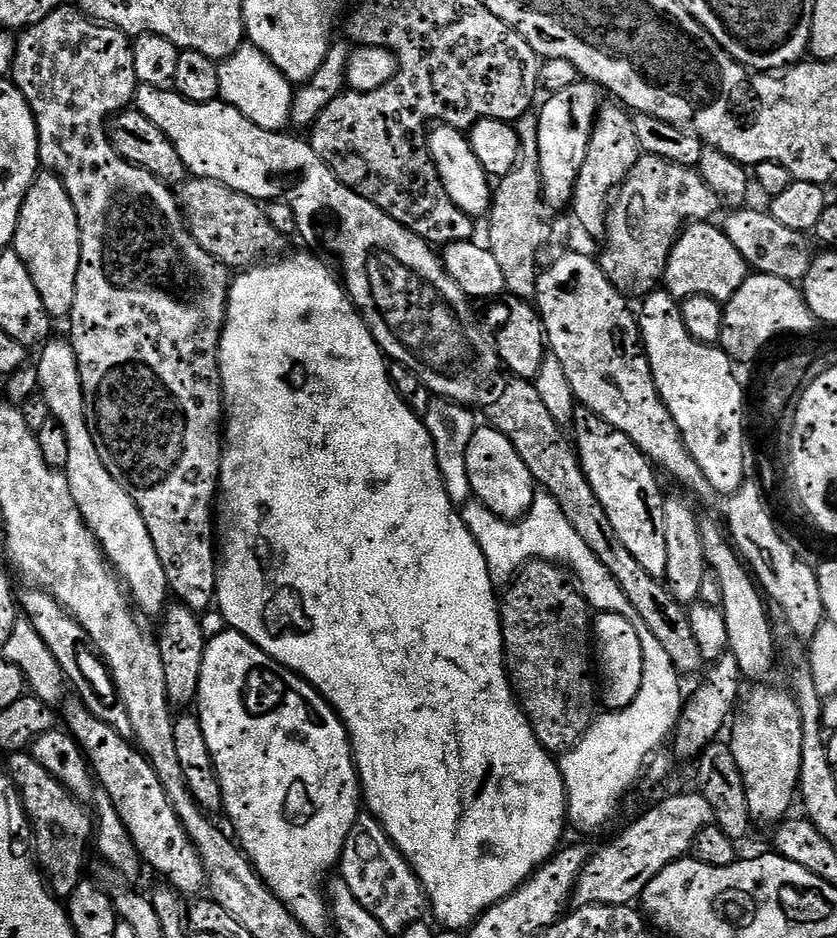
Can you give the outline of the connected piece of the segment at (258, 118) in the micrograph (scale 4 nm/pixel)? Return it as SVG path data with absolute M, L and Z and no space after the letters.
M251 46L241 47L227 60L219 65L220 69L220 95L223 103L244 108L242 115L248 112L246 119L267 132L283 132L289 127L292 119L292 102L294 88L284 88L285 77L275 68L268 58L261 54L257 48Z

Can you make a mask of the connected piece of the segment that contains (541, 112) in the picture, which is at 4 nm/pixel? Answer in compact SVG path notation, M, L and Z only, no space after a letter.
M578 82L561 92L553 92L538 109L538 150L540 151L540 180L544 184L544 202L549 206L567 205L572 198L586 150L592 141L592 128L602 107L602 92L591 82Z

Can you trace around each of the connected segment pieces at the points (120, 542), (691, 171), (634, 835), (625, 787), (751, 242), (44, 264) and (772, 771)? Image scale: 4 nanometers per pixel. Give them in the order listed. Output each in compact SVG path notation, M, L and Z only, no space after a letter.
M56 339L47 341L48 352L42 353L38 361L40 392L44 396L45 406L52 411L53 418L64 431L64 444L68 447L66 475L70 482L70 494L82 514L84 524L92 531L105 558L126 585L133 605L145 617L159 617L170 600L166 570L158 558L158 550L154 550L150 530L146 530L146 522L138 506L130 498L130 494L126 494L126 490L122 490L122 486L114 482L110 470L106 470L98 454L98 446L94 446L92 431L86 422L80 367L72 345L67 339Z
M641 155L608 209L604 253L598 256L601 270L621 295L647 296L663 281L672 247L685 225L711 221L719 208L720 197L715 196L695 167Z
M699 791L668 796L641 820L630 825L609 848L593 851L580 872L574 900L577 905L628 906L643 897L646 886L663 868L693 851L698 834L713 823L712 807Z
M537 494L532 509L515 522L504 520L473 498L463 505L464 524L470 534L478 542L482 554L486 558L486 566L490 570L493 585L507 586L512 583L517 572L525 564L534 560L555 562L569 569L580 585L580 593L588 601L589 609L597 613L609 612L622 614L634 631L638 633L638 642L642 642L642 690L638 690L638 698L630 702L630 706L605 711L593 719L586 734L576 747L563 753L558 763L564 779L564 791L568 794L567 823L572 824L580 832L596 832L604 828L612 820L612 815L620 808L624 795L642 776L646 761L664 744L664 739L671 737L680 720L685 693L680 693L681 673L677 672L674 662L670 662L670 654L662 647L662 642L650 634L650 626L638 615L638 610L630 606L630 598L622 594L622 586L602 566L598 554L582 542L578 530L570 526L566 514L562 514L562 506L551 494Z
M735 209L722 223L722 231L731 245L743 256L749 267L759 275L782 278L792 283L801 283L811 271L811 256L808 250L811 239L803 232L790 230L774 219L767 211Z
M47 170L41 171L28 187L20 207L14 250L22 258L26 270L30 270L30 278L34 278L34 286L48 315L71 317L80 265L78 214L74 202L70 202L70 194L66 194L66 186Z
M756 686L752 693L748 696L748 701L744 704L744 713L740 716L740 721L736 725L733 723L732 728L732 740L730 739L730 747L734 754L734 762L738 762L738 770L744 776L744 785L746 786L746 802L750 806L750 814L753 821L759 822L760 820L764 824L773 824L773 826L779 825L781 821L789 815L788 812L792 808L792 799L795 801L798 796L798 785L800 783L800 763L802 762L802 718L800 717L800 711L796 705L796 698L792 695L791 691L784 690L779 692L776 688L760 688L764 686Z

